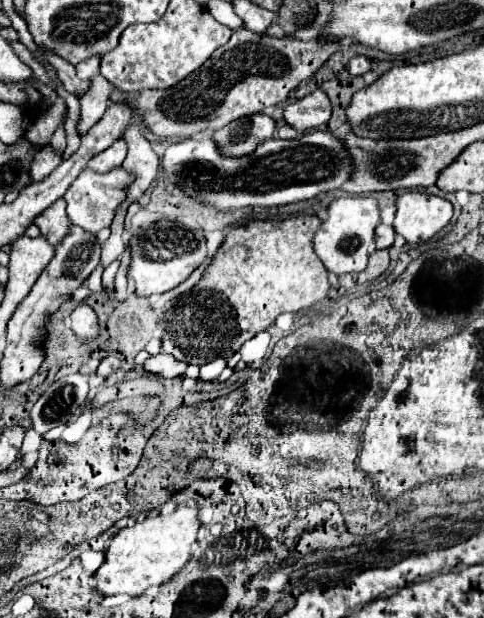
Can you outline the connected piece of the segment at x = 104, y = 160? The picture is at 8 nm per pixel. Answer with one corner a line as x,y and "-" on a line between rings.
119,138
111,148
107,148
105,152
93,156
89,162
87,162
87,170
93,170
93,172
109,172
117,166
121,166
125,160
125,142

